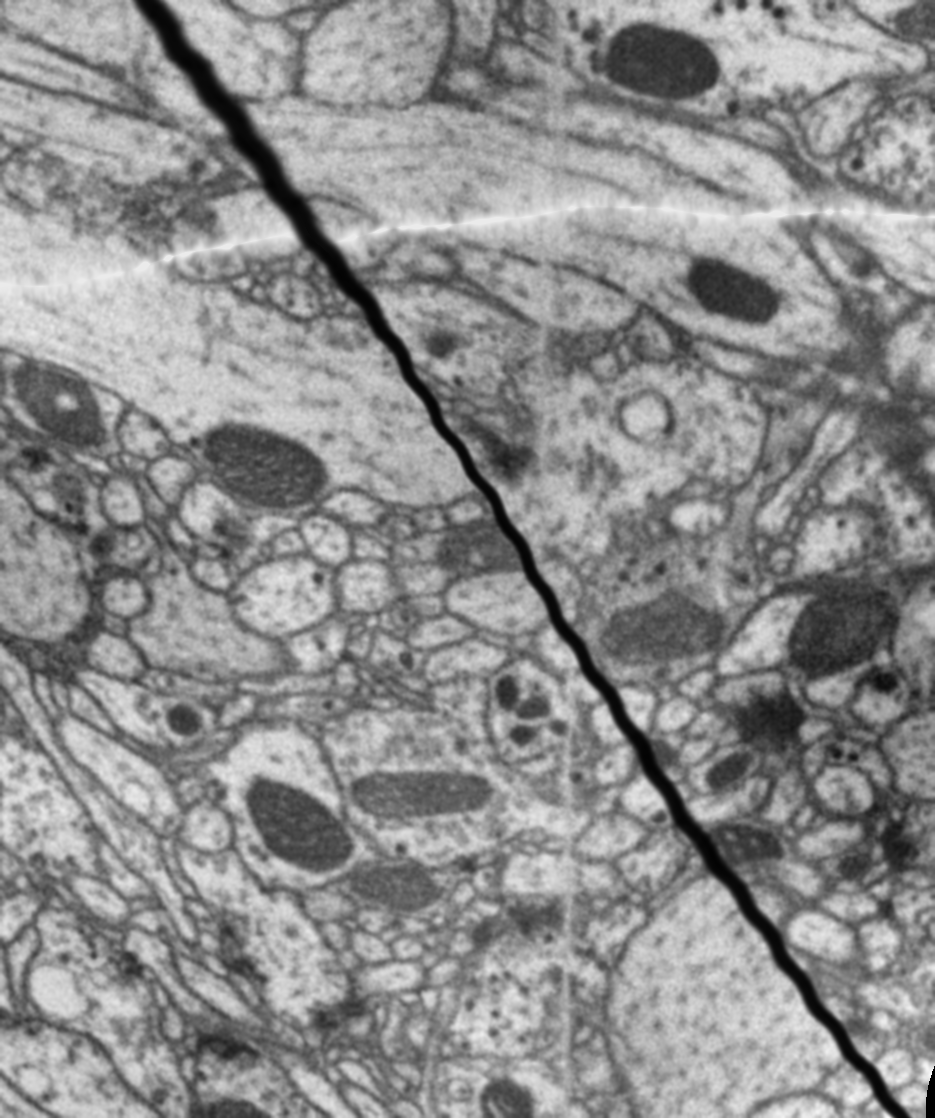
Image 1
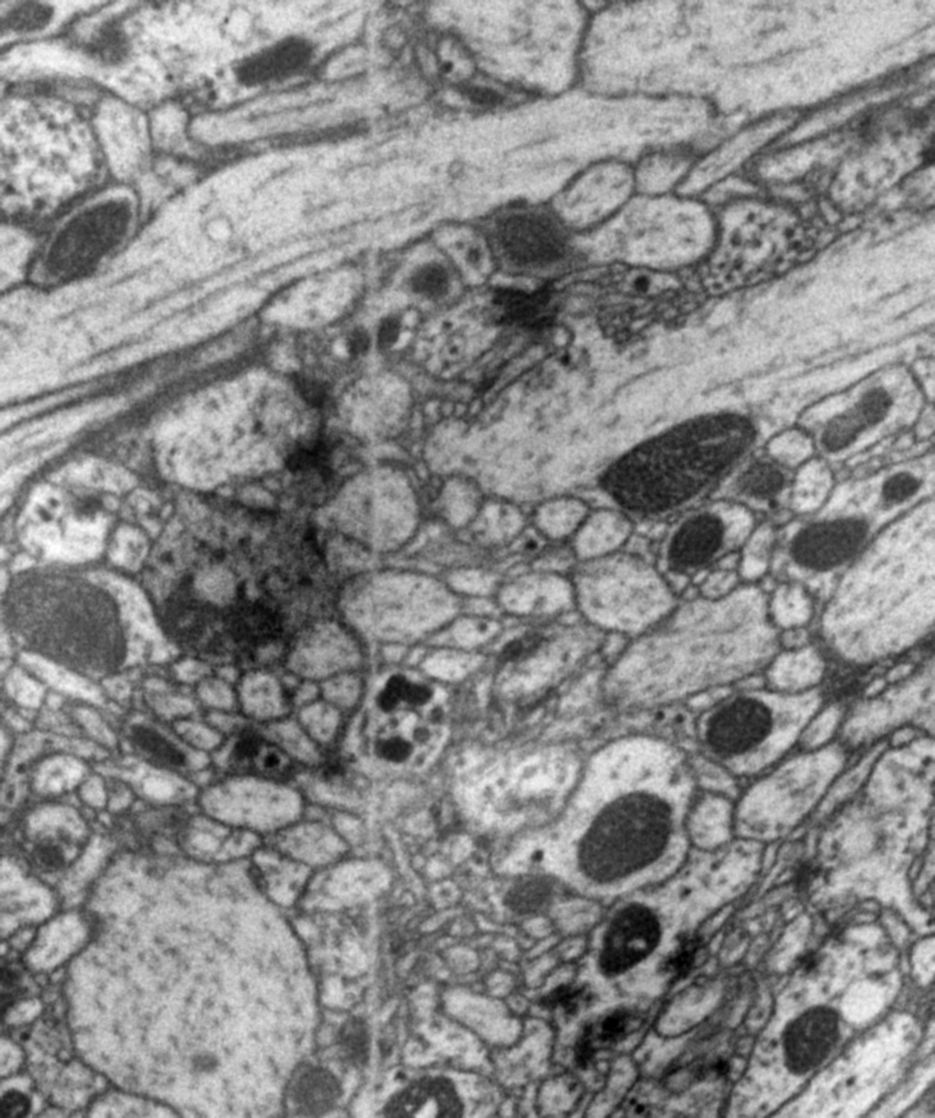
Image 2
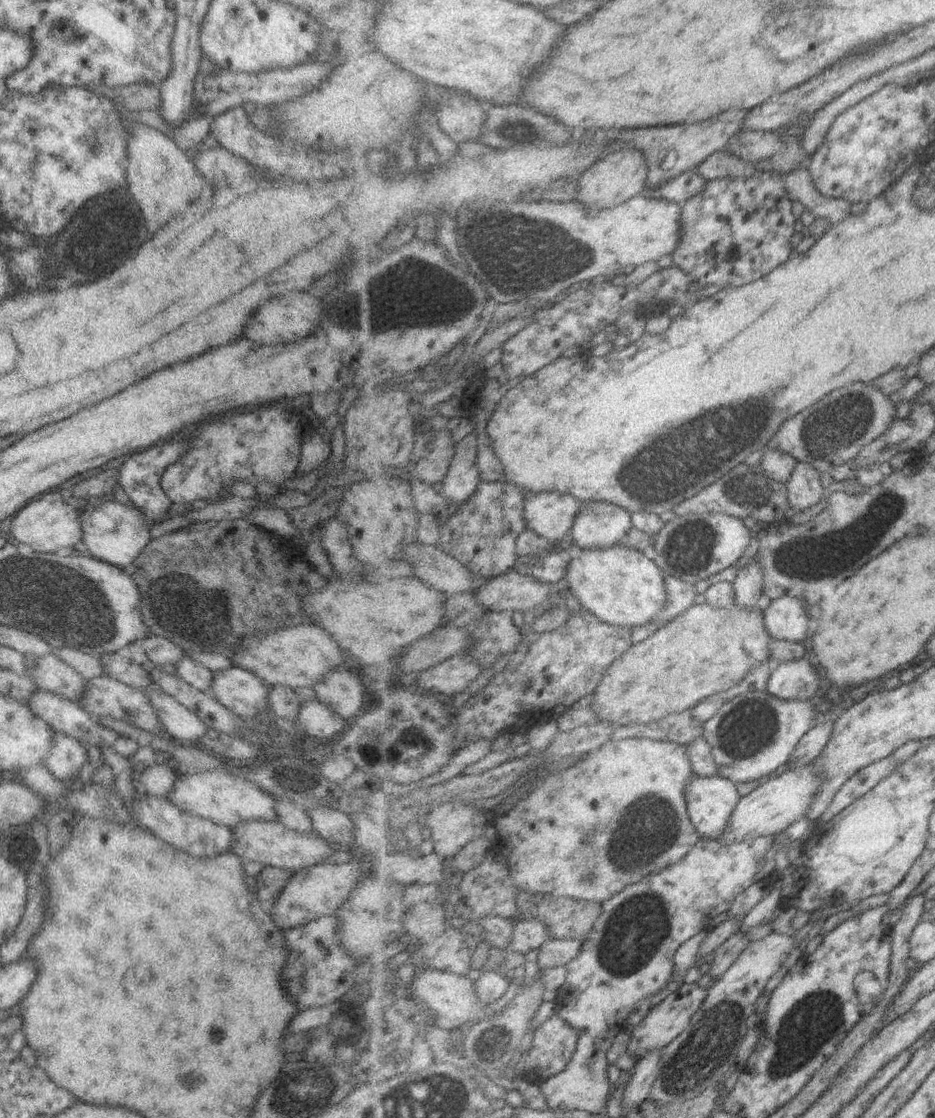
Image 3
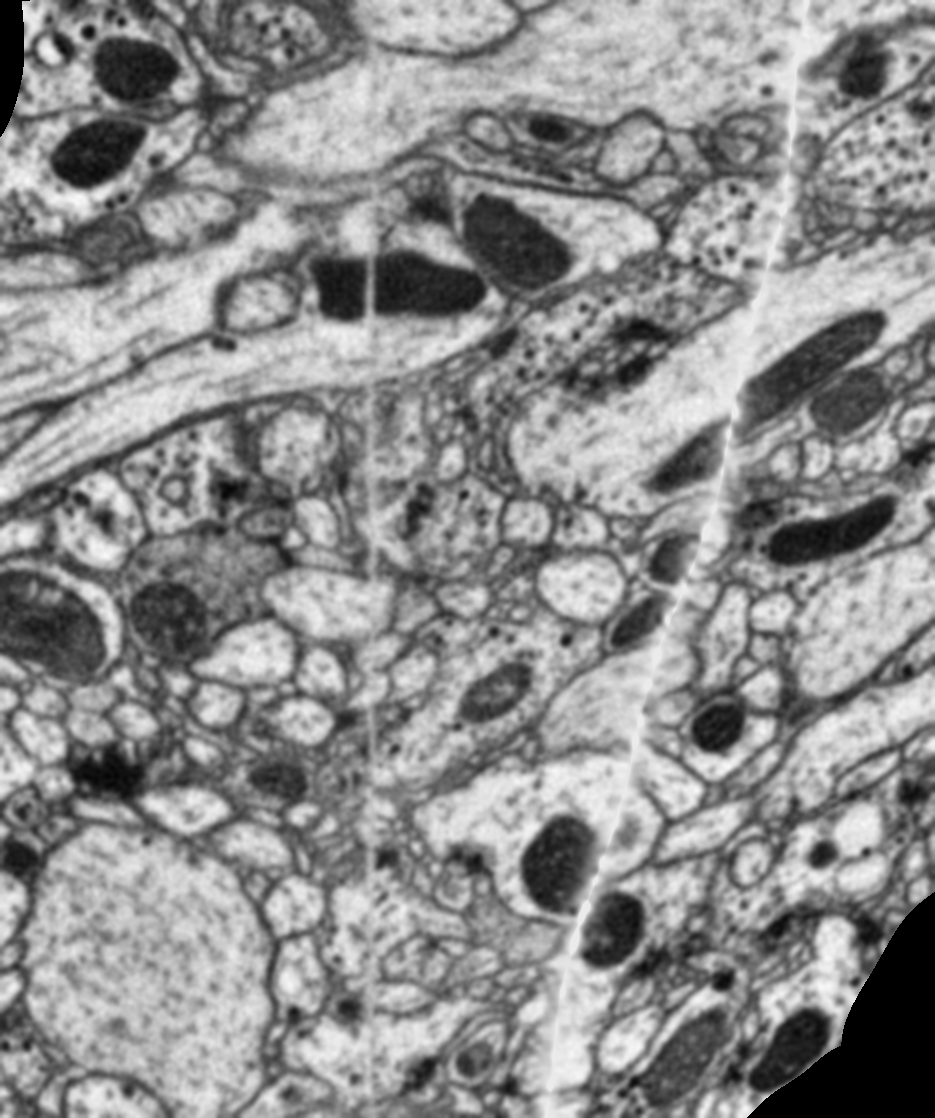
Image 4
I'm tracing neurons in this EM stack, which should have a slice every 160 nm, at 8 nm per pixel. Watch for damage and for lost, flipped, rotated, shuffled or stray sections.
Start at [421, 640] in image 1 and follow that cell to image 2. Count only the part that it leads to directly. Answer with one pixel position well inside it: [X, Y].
[469, 634]

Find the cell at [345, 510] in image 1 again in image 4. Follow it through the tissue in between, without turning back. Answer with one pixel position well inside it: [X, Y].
[527, 523]

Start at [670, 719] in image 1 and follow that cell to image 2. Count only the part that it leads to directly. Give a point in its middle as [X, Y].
[213, 693]

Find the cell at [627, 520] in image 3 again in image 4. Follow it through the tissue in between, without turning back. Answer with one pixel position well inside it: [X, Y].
[575, 527]

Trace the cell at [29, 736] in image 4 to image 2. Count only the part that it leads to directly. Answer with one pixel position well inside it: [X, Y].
[159, 787]

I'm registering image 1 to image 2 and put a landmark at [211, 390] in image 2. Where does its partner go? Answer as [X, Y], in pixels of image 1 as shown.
[707, 396]

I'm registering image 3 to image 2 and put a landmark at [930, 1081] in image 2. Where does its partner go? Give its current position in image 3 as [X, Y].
[933, 1069]

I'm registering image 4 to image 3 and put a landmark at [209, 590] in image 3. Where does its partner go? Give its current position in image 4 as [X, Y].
[206, 598]

